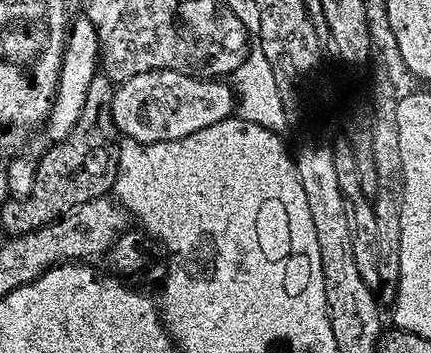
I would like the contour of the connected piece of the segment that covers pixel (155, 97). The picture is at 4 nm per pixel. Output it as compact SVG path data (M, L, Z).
M153 69L121 82L114 91L112 115L121 136L151 145L178 141L212 123L231 116L236 107L233 88L223 80L200 78L193 74Z

